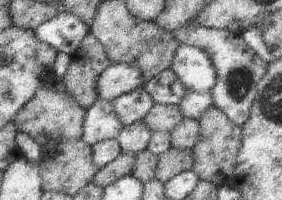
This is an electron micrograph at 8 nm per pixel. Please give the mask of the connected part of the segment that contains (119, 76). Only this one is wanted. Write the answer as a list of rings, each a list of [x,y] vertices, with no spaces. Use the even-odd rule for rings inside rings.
[[[111,63],[97,80],[99,98],[111,101],[120,95],[142,89],[146,80],[139,68],[126,63]]]

